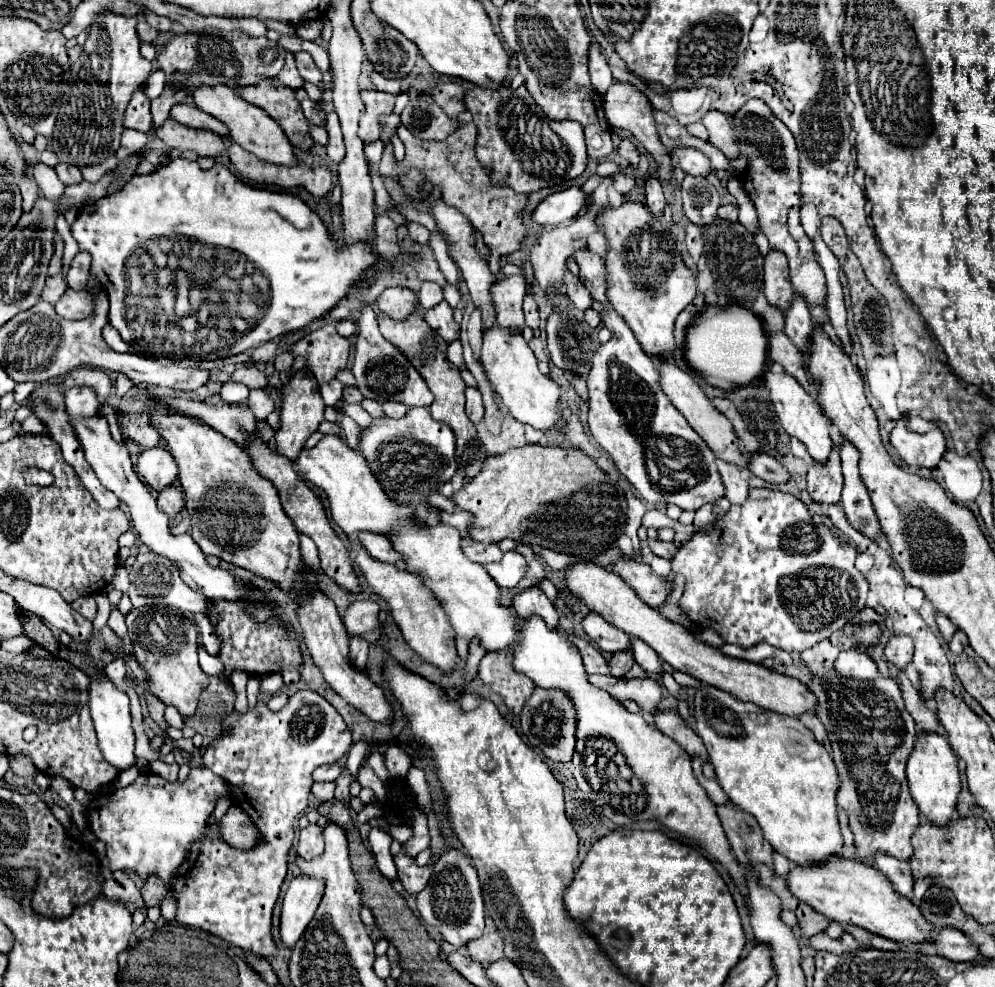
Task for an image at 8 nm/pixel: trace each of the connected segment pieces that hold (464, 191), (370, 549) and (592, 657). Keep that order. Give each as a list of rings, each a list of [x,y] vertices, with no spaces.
[[[472,122],[460,124],[456,132],[440,142],[420,140],[408,130],[400,132],[398,136],[406,146],[404,166],[420,168],[428,176],[432,188],[442,184],[444,202],[464,212],[464,216],[468,216],[484,236],[484,242],[490,248],[490,268],[496,272],[500,256],[522,250],[522,240],[528,236],[528,228],[522,224],[522,210],[526,208],[528,198],[524,194],[516,194],[510,186],[496,186],[490,180],[490,170],[484,168],[474,154],[472,130],[476,130]]]
[[[360,532],[358,534],[358,542],[364,546],[364,550],[380,562],[390,562],[394,564],[396,560],[400,560],[400,552],[396,552],[392,548],[392,542],[388,540],[388,536],[374,536],[372,532]]]
[[[572,632],[568,634],[568,642],[578,648],[588,674],[610,674],[610,668],[608,668],[606,660],[602,658],[602,654],[590,642],[586,642],[582,638],[576,638]]]

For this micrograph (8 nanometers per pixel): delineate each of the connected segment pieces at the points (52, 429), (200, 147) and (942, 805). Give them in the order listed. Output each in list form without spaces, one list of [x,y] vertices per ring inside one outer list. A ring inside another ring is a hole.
[[[48,384],[48,386],[42,386],[40,390],[36,390],[36,392],[30,394],[28,406],[32,408],[32,412],[34,412],[38,418],[42,418],[42,422],[44,422],[46,428],[48,428],[50,438],[60,444],[62,454],[64,454],[64,460],[74,468],[74,472],[78,474],[78,478],[82,480],[82,484],[88,488],[88,492],[92,492],[94,500],[96,500],[102,508],[114,510],[114,508],[120,506],[120,500],[118,500],[118,496],[114,496],[114,492],[110,492],[108,488],[104,488],[104,486],[100,484],[100,480],[98,480],[96,474],[92,472],[92,466],[84,460],[84,452],[82,452],[82,448],[80,448],[80,442],[76,440],[76,436],[74,436],[74,432],[72,432],[72,426],[68,424],[68,414],[66,414],[66,410],[62,410],[62,408],[64,408],[64,400],[62,400],[62,398],[64,398],[64,396],[62,396],[62,386],[58,386],[58,384]]]
[[[168,118],[162,126],[156,128],[156,136],[170,148],[194,150],[198,152],[198,156],[216,156],[224,150],[224,142],[218,134],[208,130],[188,128],[172,118]]]
[[[920,732],[912,748],[912,754],[906,762],[906,776],[912,798],[920,808],[922,818],[926,818],[932,824],[948,824],[956,810],[956,798],[960,792],[958,762],[948,740],[936,732]]]

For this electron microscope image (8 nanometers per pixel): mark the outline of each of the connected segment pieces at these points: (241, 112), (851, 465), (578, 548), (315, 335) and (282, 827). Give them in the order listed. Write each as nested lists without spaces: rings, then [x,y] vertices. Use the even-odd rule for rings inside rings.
[[[202,84],[202,86],[196,86],[194,92],[192,92],[192,98],[194,98],[194,104],[216,116],[218,120],[222,120],[224,124],[228,124],[230,128],[230,140],[240,144],[244,150],[256,154],[258,158],[262,160],[268,160],[268,162],[280,162],[280,164],[296,164],[296,156],[294,156],[294,150],[288,142],[288,138],[284,136],[280,124],[276,120],[272,120],[262,108],[242,100],[232,88],[224,86],[224,84],[216,84],[216,86],[208,86],[208,84]]]
[[[836,434],[838,446],[840,446],[840,460],[842,460],[842,474],[844,474],[844,490],[842,490],[842,508],[848,524],[864,534],[866,538],[874,540],[876,544],[884,536],[878,516],[872,508],[870,496],[866,492],[866,486],[858,474],[858,448],[848,442],[842,434]]]
[[[534,444],[488,456],[482,470],[454,492],[452,502],[474,516],[470,540],[490,544],[512,538],[582,560],[596,560],[612,548],[626,520],[622,490],[578,448]]]
[[[326,324],[314,332],[304,334],[288,348],[288,352],[292,356],[306,356],[306,364],[314,372],[316,380],[330,382],[338,372],[346,370],[350,342],[338,336],[334,324]]]
[[[298,690],[296,694],[292,694],[292,696],[288,698],[286,706],[284,706],[282,710],[278,710],[278,712],[272,712],[264,702],[258,702],[254,708],[248,706],[248,710],[246,710],[244,714],[232,710],[230,714],[224,716],[224,720],[222,720],[222,736],[220,736],[218,740],[212,740],[212,742],[208,744],[206,752],[202,754],[202,762],[204,762],[204,766],[206,766],[208,770],[212,770],[212,772],[218,774],[228,786],[232,786],[232,790],[240,792],[242,798],[248,802],[248,804],[238,804],[238,806],[244,806],[244,810],[248,812],[252,824],[254,824],[254,826],[258,828],[258,832],[260,832],[260,840],[258,840],[258,844],[256,844],[254,848],[250,848],[250,850],[232,848],[232,846],[228,846],[224,840],[212,840],[212,838],[208,838],[208,836],[196,840],[196,842],[192,844],[192,850],[190,850],[186,862],[184,862],[184,886],[178,886],[176,892],[172,892],[172,896],[174,896],[176,902],[178,902],[178,910],[176,910],[176,920],[178,920],[178,924],[184,924],[184,926],[192,926],[192,928],[200,928],[200,930],[204,930],[204,932],[210,932],[210,934],[214,934],[214,936],[226,940],[228,944],[238,946],[238,948],[242,948],[244,952],[250,952],[250,954],[260,956],[260,958],[270,958],[270,956],[276,954],[276,944],[274,944],[274,938],[272,938],[272,912],[274,912],[274,904],[276,904],[278,894],[280,894],[280,886],[282,886],[284,876],[286,876],[288,852],[290,852],[292,842],[294,842],[296,820],[298,820],[298,816],[300,816],[300,814],[306,810],[306,806],[308,806],[310,788],[312,788],[312,784],[314,784],[312,772],[322,764],[338,762],[338,760],[346,754],[346,750],[348,750],[350,744],[352,744],[352,736],[350,736],[350,730],[348,730],[346,722],[342,720],[342,716],[334,710],[332,704],[328,704],[320,694],[316,694],[316,692],[312,692],[312,690]]]

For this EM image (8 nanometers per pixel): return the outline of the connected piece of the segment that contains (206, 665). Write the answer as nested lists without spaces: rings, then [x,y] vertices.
[[[200,646],[200,650],[198,650],[198,654],[200,654],[200,668],[208,674],[208,676],[218,676],[218,678],[222,678],[224,676],[224,664],[218,660],[218,658],[214,658],[214,656],[210,656],[208,652],[206,652],[206,648],[204,646]]]

